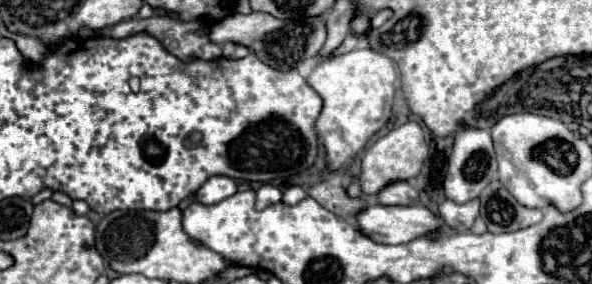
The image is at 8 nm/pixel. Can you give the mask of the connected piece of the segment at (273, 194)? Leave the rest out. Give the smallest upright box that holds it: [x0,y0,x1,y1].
[255,184,281,210]

